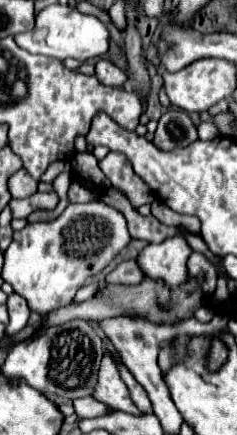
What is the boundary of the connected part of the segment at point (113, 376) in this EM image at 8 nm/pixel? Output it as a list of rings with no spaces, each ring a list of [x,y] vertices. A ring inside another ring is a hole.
[[[108,354],[102,358],[102,366],[98,372],[98,384],[96,384],[96,390],[92,396],[115,410],[142,415],[141,411],[131,401],[130,392],[128,392],[126,384],[122,382],[114,360]]]

